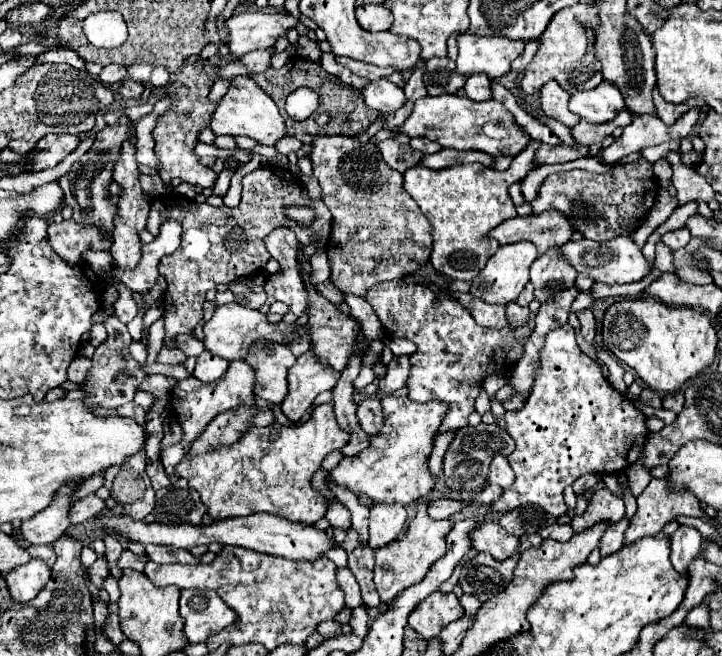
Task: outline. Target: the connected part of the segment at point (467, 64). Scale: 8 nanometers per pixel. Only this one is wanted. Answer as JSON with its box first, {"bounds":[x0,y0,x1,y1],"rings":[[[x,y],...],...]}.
{"bounds":[458,34,524,80],"rings":[[[458,34],[458,72],[464,76],[486,72],[490,80],[510,72],[512,60],[524,50],[524,40],[506,40],[504,36]]]}

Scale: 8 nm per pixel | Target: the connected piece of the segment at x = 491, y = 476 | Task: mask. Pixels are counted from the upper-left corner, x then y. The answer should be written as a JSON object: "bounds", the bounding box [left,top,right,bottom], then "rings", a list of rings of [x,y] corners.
{"bounds":[486,456,514,488],"rings":[[[494,456],[492,464],[490,464],[490,472],[486,478],[490,484],[498,484],[502,488],[508,488],[510,484],[514,484],[514,472],[508,464],[508,460],[504,456]]]}

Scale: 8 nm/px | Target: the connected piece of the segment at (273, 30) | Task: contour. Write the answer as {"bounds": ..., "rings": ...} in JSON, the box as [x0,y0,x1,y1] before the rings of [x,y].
{"bounds":[226,12,298,58],"rings":[[[236,12],[226,20],[226,26],[230,28],[230,52],[240,58],[252,50],[266,50],[274,46],[278,38],[286,36],[290,28],[296,28],[296,24],[298,20],[288,12]]]}

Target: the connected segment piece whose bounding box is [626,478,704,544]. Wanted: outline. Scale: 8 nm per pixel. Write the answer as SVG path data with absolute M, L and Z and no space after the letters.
M652 478L636 500L638 510L626 530L626 544L632 544L644 536L660 536L664 524L674 520L678 514L704 518L698 498L690 496L686 490L674 492L666 478Z

